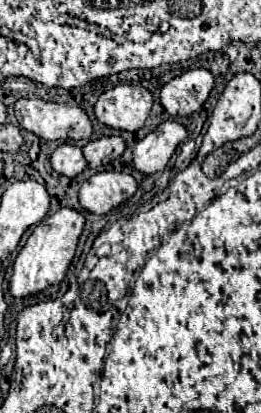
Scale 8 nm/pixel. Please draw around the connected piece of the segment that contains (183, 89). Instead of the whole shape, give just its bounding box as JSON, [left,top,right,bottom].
[159,69,213,117]

